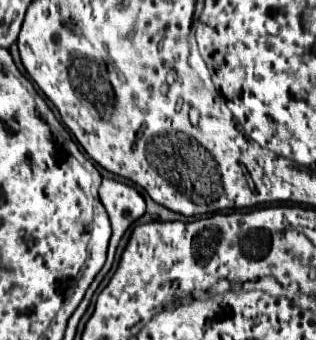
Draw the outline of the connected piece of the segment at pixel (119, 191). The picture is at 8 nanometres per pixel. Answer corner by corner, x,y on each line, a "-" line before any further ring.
112,177
102,179
100,201
104,203
110,223
112,223
112,239
110,239
110,247
108,247
108,259
106,259
104,269
100,271
100,275
104,277
114,261
114,251
116,251
122,235
138,217
144,215
146,203
134,185
128,185
128,183
112,179

